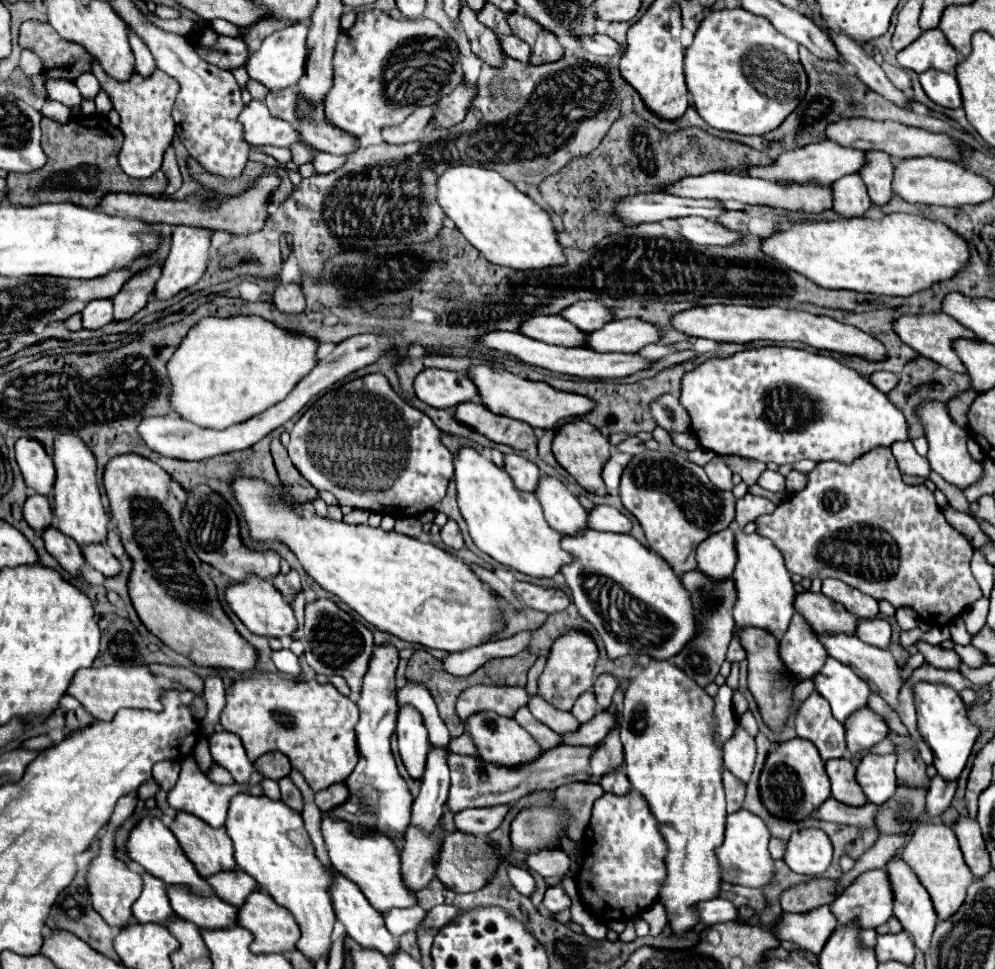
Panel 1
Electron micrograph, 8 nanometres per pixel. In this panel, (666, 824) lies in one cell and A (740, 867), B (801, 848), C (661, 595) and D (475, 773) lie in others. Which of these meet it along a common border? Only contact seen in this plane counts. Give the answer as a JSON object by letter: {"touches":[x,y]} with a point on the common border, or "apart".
{"A":{"touches":[719,846]},"B":"apart","C":{"touches":[659,659]},"D":{"touches":[621,745]}}

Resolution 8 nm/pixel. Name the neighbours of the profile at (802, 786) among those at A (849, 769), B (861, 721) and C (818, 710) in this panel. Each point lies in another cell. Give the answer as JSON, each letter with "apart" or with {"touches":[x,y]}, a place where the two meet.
{"A":{"touches":[828,778]},"B":"apart","C":{"touches":[813,745]}}

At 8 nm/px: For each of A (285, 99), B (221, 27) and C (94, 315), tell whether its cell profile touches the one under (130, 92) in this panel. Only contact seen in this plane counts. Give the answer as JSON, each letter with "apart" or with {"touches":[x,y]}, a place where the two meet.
{"A":"apart","B":"apart","C":"apart"}

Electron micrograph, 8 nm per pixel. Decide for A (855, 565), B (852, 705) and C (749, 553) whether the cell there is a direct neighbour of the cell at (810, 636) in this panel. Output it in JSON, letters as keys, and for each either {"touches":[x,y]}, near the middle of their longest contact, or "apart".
{"A":"apart","B":{"touches":[821,668]},"C":{"touches":[788,625]}}

